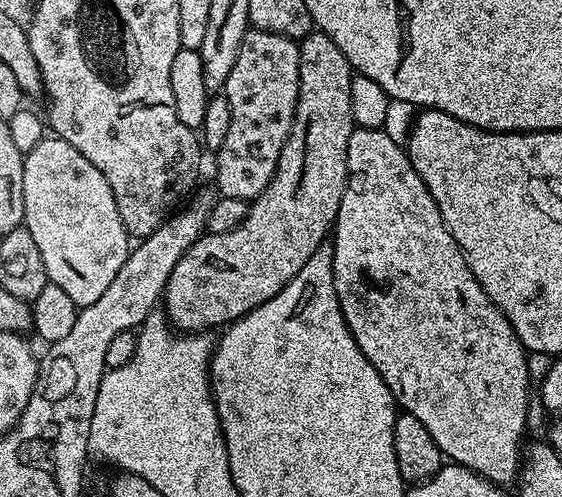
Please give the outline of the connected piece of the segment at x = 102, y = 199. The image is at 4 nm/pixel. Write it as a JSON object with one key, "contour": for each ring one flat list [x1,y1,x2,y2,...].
{"contour":[[45,136,29,154,24,157,22,172,22,196,24,197,24,224,34,236,34,244,38,244,38,252,42,255,42,264,46,264,48,281,58,284,74,300,77,308,94,304,106,288,110,288,110,280,118,276,118,268,128,258,130,235,122,224,122,216,118,216,118,204,114,204,114,192,110,192,110,184,106,184,106,176,78,152,66,140,55,136]]}

